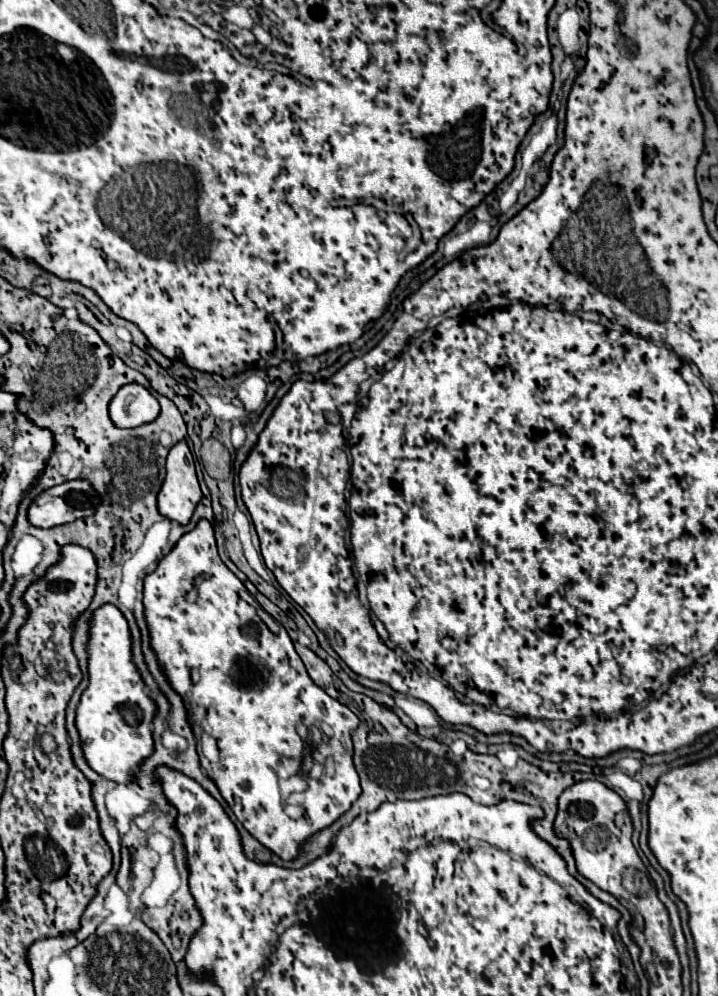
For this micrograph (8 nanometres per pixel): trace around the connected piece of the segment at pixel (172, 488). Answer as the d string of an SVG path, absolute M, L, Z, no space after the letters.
M178 442L166 458L166 478L158 492L158 512L178 524L188 524L202 492L196 478L194 458L186 442Z

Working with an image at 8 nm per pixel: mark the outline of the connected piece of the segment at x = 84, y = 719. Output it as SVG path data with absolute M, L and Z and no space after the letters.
M112 604L100 606L98 610L92 612L88 634L90 638L88 638L86 650L88 650L88 680L90 682L88 682L88 688L82 692L80 704L76 708L76 728L80 734L80 742L82 742L82 752L84 752L88 766L94 772L98 772L100 776L108 780L128 784L132 780L132 766L140 764L140 760L148 758L154 750L150 724L152 724L156 706L144 692L144 682L132 662L130 630L122 612Z

